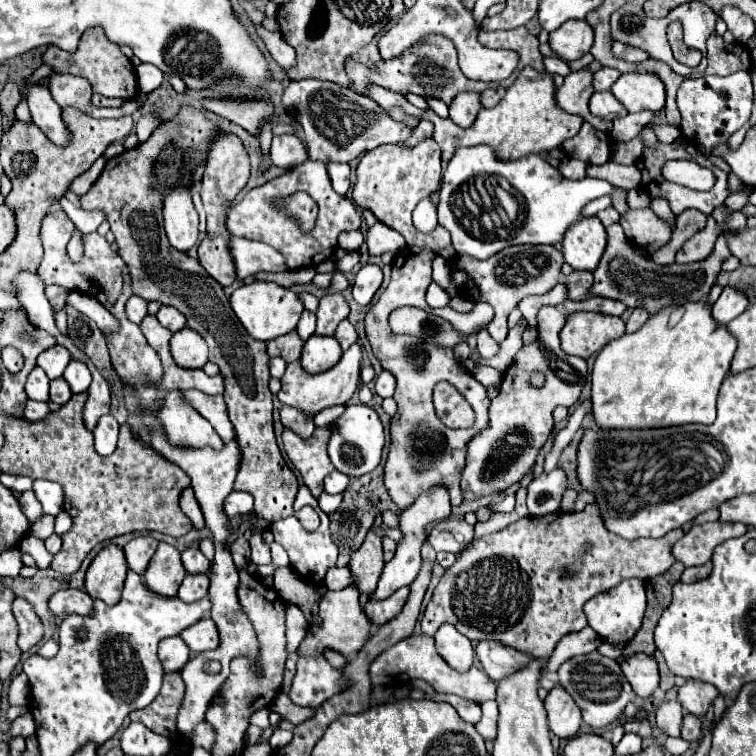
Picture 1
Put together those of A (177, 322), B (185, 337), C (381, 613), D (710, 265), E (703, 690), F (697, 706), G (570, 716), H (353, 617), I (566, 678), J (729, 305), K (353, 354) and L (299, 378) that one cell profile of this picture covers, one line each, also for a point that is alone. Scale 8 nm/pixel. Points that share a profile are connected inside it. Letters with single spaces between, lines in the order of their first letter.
A
B
C
D
E F
G
H
I
J
K L

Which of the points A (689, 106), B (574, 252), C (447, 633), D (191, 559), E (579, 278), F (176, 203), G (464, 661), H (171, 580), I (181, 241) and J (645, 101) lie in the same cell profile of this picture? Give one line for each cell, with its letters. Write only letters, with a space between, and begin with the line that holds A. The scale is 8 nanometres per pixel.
A
B
C G
D
E
F I
H
J

